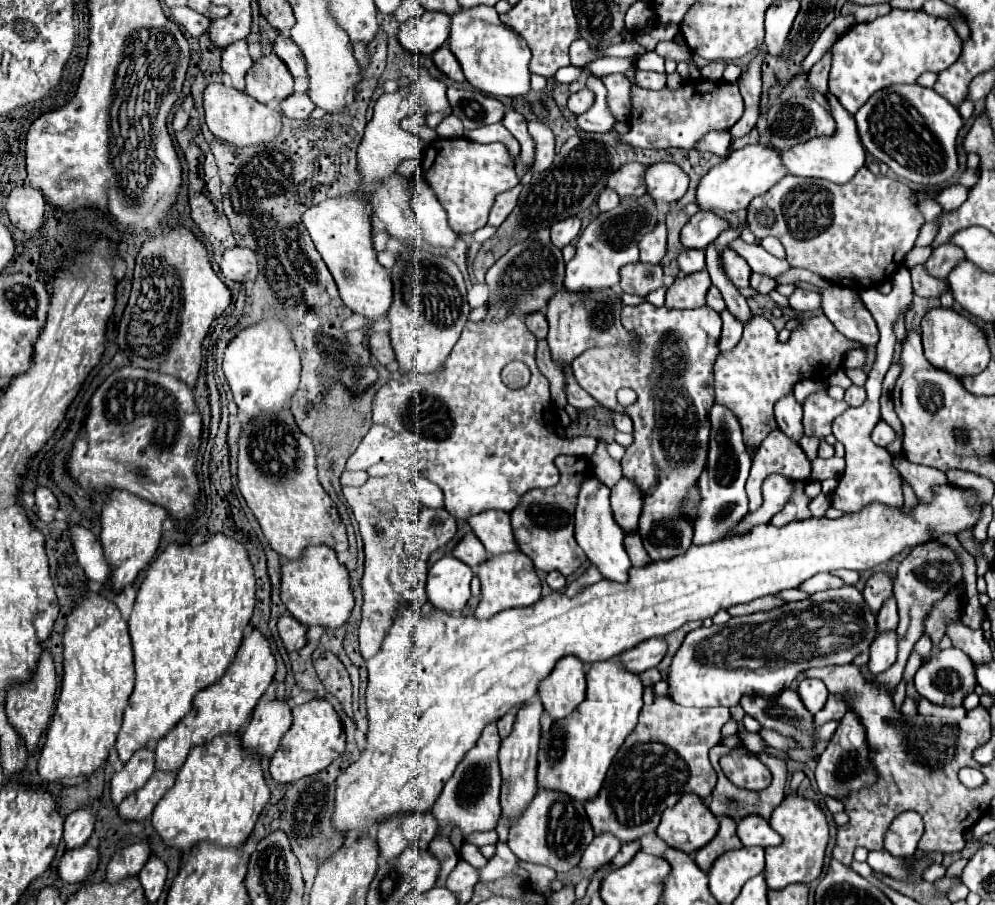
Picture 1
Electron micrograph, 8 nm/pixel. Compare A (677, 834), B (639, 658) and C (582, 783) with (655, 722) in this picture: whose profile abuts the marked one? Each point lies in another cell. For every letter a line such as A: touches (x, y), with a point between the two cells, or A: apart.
A: touches (674, 804)
B: apart
C: touches (614, 757)

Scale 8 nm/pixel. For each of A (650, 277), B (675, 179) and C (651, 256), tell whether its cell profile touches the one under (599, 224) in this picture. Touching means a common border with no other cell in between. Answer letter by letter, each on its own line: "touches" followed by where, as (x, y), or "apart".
A: touches (624, 266)
B: touches (653, 199)
C: touches (644, 235)

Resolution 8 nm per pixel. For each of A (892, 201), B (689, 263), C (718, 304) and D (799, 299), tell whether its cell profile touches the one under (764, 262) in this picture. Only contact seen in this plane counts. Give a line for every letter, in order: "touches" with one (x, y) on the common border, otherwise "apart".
A: touches (788, 262)
B: apart
C: apart
D: apart

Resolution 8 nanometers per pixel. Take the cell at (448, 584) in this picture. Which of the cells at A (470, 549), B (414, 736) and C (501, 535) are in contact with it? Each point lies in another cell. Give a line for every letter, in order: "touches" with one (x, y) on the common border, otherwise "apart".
A: touches (462, 562)
B: touches (444, 611)
C: apart

